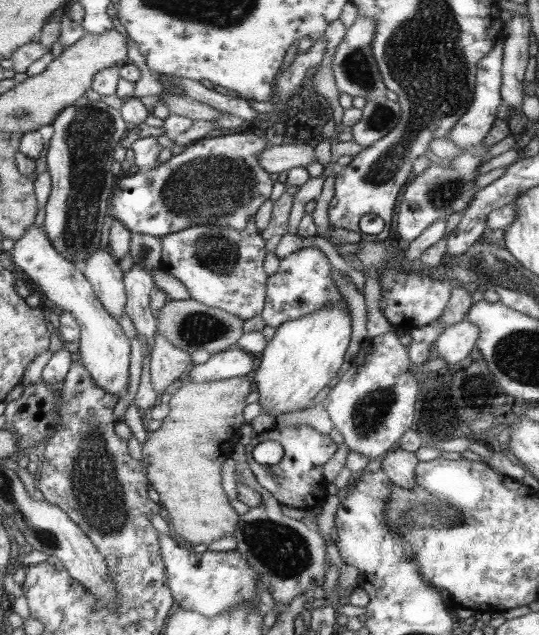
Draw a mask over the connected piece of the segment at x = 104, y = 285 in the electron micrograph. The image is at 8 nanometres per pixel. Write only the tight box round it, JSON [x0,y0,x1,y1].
[77,246,126,319]

